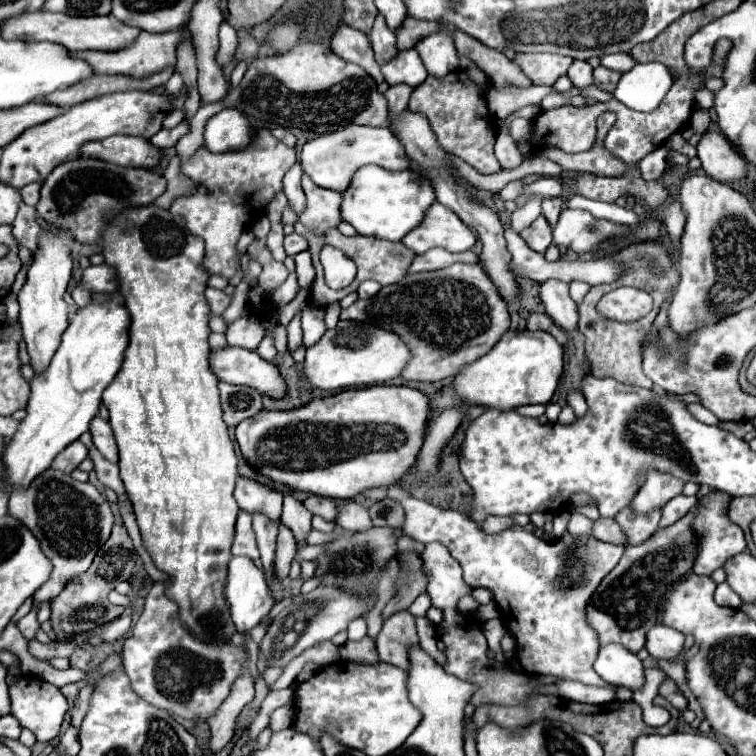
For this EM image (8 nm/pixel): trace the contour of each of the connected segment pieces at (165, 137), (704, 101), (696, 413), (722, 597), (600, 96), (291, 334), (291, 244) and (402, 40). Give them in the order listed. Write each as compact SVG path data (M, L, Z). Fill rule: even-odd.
M182 120L178 126L174 126L174 128L170 128L170 130L162 128L158 134L154 134L154 138L150 138L150 142L152 142L154 146L160 146L160 148L172 148L172 146L176 146L176 142L178 142L184 134L188 134L188 132L190 132L190 126L188 126L186 120Z
M703 88L701 91L699 90L697 94L695 94L696 103L703 109L710 109L714 104L714 94L710 92L707 88Z
M690 403L687 405L688 410L691 412L691 414L700 422L708 424L708 425L717 425L719 423L719 420L702 404L700 403Z
M726 582L718 584L718 588L716 588L716 602L720 606L730 606L730 608L738 608L742 604L742 600L738 598L738 594Z
M588 86L588 88L578 88L580 90L580 96L584 96L588 102L604 102L608 100L610 96L606 92L602 92L600 88L596 86Z
M300 312L290 320L290 324L286 326L288 330L288 346L296 348L302 344L302 330L300 330Z
M290 234L284 238L284 250L286 254L298 254L302 250L308 250L308 242L300 234Z
M404 18L402 26L396 30L396 46L398 50L408 50L412 48L418 40L426 38L426 34L432 34L438 30L436 22L426 22L426 20L416 20L416 18Z

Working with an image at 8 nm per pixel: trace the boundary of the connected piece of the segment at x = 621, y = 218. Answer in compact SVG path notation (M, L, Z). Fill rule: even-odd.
M572 196L568 202L566 202L568 208L582 208L582 210L588 210L592 212L596 218L604 218L604 220L610 220L614 224L624 224L624 226L638 226L640 222L640 216L634 212L634 210L628 210L628 208L620 208L616 204L602 204L602 202L594 202L594 200L588 200L584 196Z

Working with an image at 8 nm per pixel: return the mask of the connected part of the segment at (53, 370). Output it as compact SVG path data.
M112 300L104 304L90 302L70 318L50 366L32 376L26 416L20 420L12 440L4 446L4 480L10 488L30 486L30 482L42 474L68 444L88 430L90 420L98 414L104 388L122 366L124 350L128 346L128 328L130 316L126 308Z

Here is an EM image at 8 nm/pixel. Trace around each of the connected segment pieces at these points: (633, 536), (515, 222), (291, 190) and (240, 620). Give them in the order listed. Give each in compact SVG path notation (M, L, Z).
M626 506L626 510L620 510L616 514L616 522L618 526L622 526L628 544L640 544L656 532L660 516L660 510L652 510L650 514L638 514L636 510L630 510L630 506Z
M534 196L534 198L530 198L530 202L528 202L526 206L516 208L516 210L512 212L510 228L512 228L514 232L518 232L518 234L520 234L524 228L528 228L528 226L540 216L540 212L542 212L540 204L542 204L542 200L540 200L538 196Z
M294 164L282 184L284 184L284 194L288 196L288 202L290 202L290 208L296 212L296 214L302 214L302 210L306 208L306 196L304 196L304 190L300 186L300 176L302 176L302 168L300 164Z
M232 558L228 564L226 596L230 602L232 622L238 632L248 632L268 616L274 606L266 576L252 564L250 558Z

